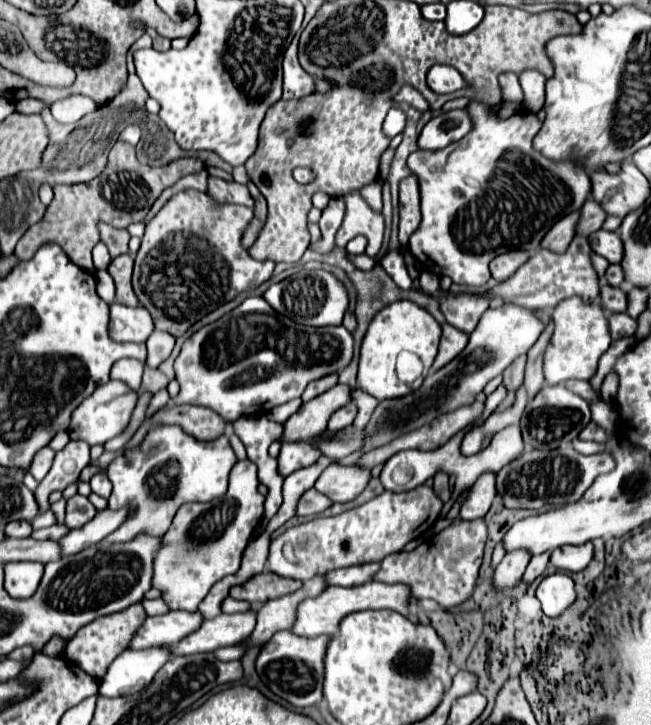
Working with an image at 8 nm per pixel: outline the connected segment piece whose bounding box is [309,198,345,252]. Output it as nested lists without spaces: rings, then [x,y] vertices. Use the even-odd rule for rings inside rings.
[[[331,198],[327,208],[321,214],[321,220],[319,220],[319,228],[321,228],[321,234],[323,234],[323,248],[311,243],[310,249],[317,250],[317,252],[329,252],[335,246],[335,232],[341,226],[343,214],[345,214],[343,198]]]

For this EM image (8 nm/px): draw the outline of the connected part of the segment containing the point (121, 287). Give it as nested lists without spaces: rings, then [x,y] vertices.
[[[118,257],[118,261],[110,263],[108,267],[108,272],[115,283],[115,298],[118,298],[116,300],[122,304],[129,304],[129,306],[137,306],[139,304],[132,287],[133,266],[133,257]]]

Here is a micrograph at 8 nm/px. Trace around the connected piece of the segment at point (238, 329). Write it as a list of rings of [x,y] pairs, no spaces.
[[[249,296],[235,310],[185,340],[175,360],[181,392],[171,402],[211,408],[227,422],[247,414],[267,414],[271,408],[299,398],[309,380],[341,372],[351,356],[353,336],[343,326],[303,326],[275,312],[263,296]]]

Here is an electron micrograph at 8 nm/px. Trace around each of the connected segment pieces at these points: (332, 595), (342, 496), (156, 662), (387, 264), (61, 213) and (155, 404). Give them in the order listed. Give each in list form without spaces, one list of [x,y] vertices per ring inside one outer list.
[[[367,582],[361,586],[329,586],[323,594],[319,594],[317,598],[307,598],[299,604],[297,608],[297,620],[293,626],[293,632],[297,632],[299,636],[321,636],[321,634],[329,634],[333,636],[339,628],[339,622],[353,612],[359,610],[395,610],[399,614],[409,614],[409,602],[411,602],[411,588],[407,584],[381,584],[381,582]]]
[[[333,462],[317,478],[315,488],[321,490],[321,494],[329,496],[333,502],[351,502],[365,490],[369,480],[369,468],[357,468],[357,464],[343,466]]]
[[[153,646],[143,650],[123,650],[107,668],[103,680],[99,680],[99,694],[123,696],[141,692],[151,684],[157,670],[171,658],[167,646]]]
[[[397,250],[397,252],[389,252],[381,258],[381,266],[385,268],[385,272],[393,278],[393,282],[403,288],[403,290],[411,290],[413,286],[413,280],[405,268],[405,262],[403,262],[403,254]]]
[[[117,140],[113,144],[113,148],[109,150],[107,166],[101,172],[101,176],[97,176],[85,184],[73,184],[73,186],[59,184],[57,190],[53,190],[55,198],[47,206],[45,216],[21,236],[21,240],[17,242],[15,254],[19,260],[27,260],[35,254],[35,250],[41,246],[41,242],[55,240],[79,268],[93,272],[91,250],[99,242],[97,220],[103,220],[103,222],[111,224],[113,228],[127,228],[133,222],[141,222],[147,216],[153,202],[157,200],[157,196],[163,192],[163,188],[171,186],[185,174],[201,172],[203,168],[205,168],[205,164],[199,158],[177,158],[177,160],[169,162],[167,166],[159,166],[159,168],[143,166],[135,158],[133,146]]]
[[[161,388],[159,392],[155,392],[153,394],[153,398],[151,398],[151,404],[149,404],[149,410],[147,410],[147,416],[151,416],[157,408],[163,408],[163,406],[167,406],[169,404],[169,394],[167,394],[167,388]]]

